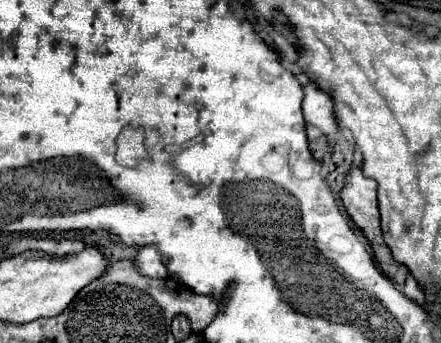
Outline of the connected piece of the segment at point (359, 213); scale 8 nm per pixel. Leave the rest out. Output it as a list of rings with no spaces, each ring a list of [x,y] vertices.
[[[359,164],[351,166],[351,170],[349,170],[347,176],[345,176],[345,186],[341,188],[341,202],[343,202],[345,210],[347,210],[347,214],[351,216],[353,224],[355,224],[355,226],[365,234],[365,238],[369,240],[369,244],[371,244],[371,248],[373,248],[373,254],[375,254],[375,260],[379,262],[381,268],[385,268],[387,278],[389,278],[391,282],[395,282],[395,284],[401,286],[401,284],[405,282],[405,276],[409,274],[409,270],[407,270],[407,266],[395,262],[395,258],[391,256],[389,246],[383,242],[381,226],[379,226],[379,210],[377,210],[377,184],[375,184],[375,180],[365,178],[365,176],[361,174],[361,166],[359,166]]]

